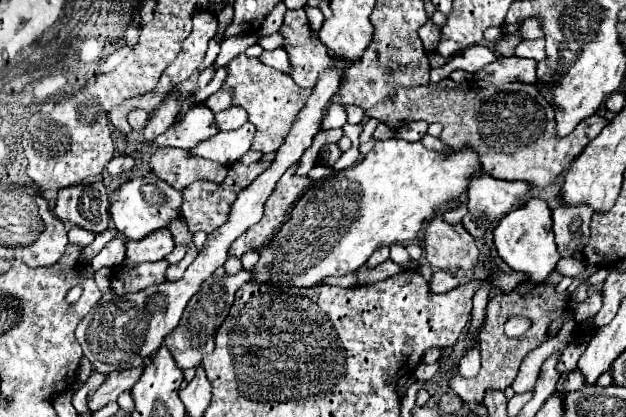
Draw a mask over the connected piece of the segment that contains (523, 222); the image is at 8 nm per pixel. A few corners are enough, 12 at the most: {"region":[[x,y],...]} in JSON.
{"region":[[542,199],[504,215],[498,255],[544,281],[560,261]]}

